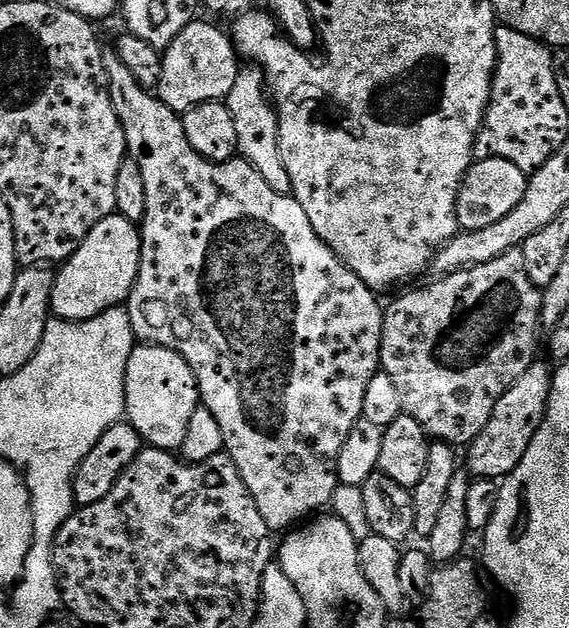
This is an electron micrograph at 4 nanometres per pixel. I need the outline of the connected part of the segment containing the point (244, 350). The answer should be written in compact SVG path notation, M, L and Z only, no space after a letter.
M107 52L105 58L112 107L116 107L116 115L120 115L120 123L124 127L126 136L126 148L129 156L140 167L140 175L144 175L144 187L148 194L148 207L144 219L140 222L142 231L140 271L130 292L130 298L124 306L132 319L132 331L139 342L168 347L190 364L194 377L198 380L201 404L212 411L212 415L216 415L216 421L220 423L220 431L224 435L225 452L236 463L252 499L256 499L256 505L260 507L260 515L264 515L264 523L268 523L272 531L293 530L311 515L325 510L340 483L338 479L340 451L344 451L344 443L348 443L348 435L352 427L356 427L356 423L363 420L362 412L368 387L374 376L380 372L382 364L383 302L378 302L379 294L368 288L334 254L333 249L322 242L320 235L316 235L304 207L300 207L298 200L292 195L277 193L272 187L268 187L264 175L260 175L260 171L256 171L256 167L252 167L252 163L248 163L245 159L216 162L201 157L192 147L192 143L188 143L188 135L184 135L181 116L169 109L151 90L145 89L136 79L136 75L132 75L132 71L124 65L117 52Z

